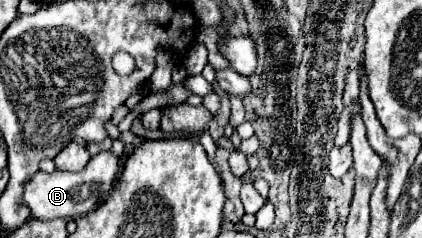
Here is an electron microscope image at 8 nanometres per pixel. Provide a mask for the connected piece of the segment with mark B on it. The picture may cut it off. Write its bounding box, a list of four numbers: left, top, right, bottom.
[24,152,122,220]

